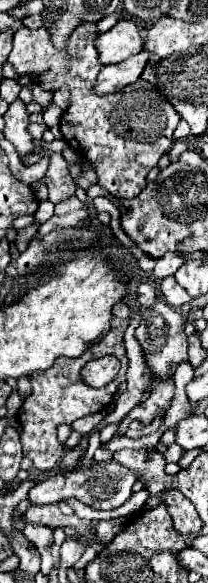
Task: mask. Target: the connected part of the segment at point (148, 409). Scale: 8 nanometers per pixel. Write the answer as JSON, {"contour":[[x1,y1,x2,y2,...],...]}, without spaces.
{"contour":[[154,380,154,386,152,386,152,392,148,394,148,398,138,404,134,410,130,410,130,414,124,418,120,423,115,436,123,436,127,431,131,421,137,420,140,424,148,426,152,424,152,420,170,408,172,404,172,398,174,398,174,384,168,380]]}

